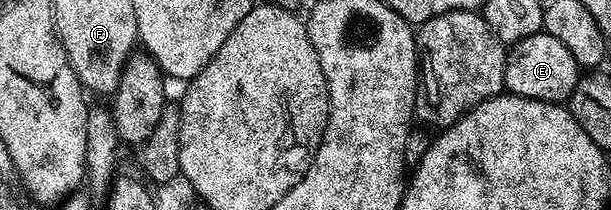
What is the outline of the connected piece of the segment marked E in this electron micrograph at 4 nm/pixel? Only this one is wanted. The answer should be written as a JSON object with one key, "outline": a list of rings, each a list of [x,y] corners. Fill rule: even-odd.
{"outline":[[[540,30],[523,41],[512,44],[505,56],[505,91],[511,95],[538,99],[544,103],[561,103],[568,100],[579,78],[575,57],[555,37]]]}

